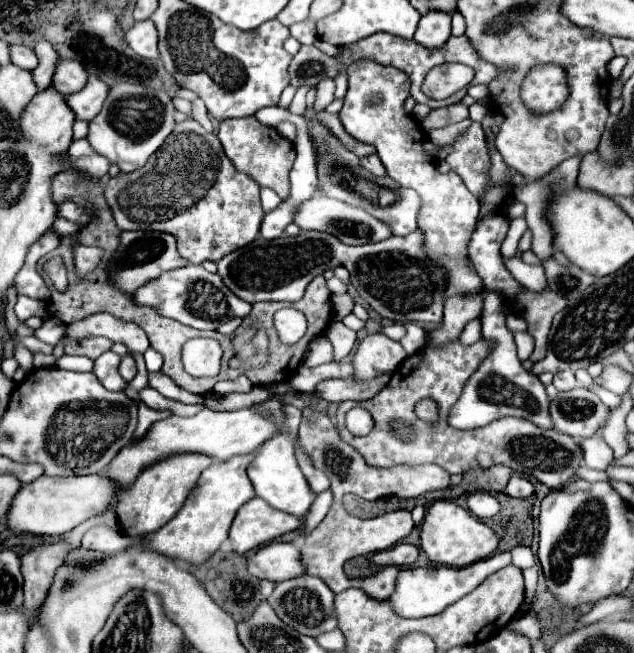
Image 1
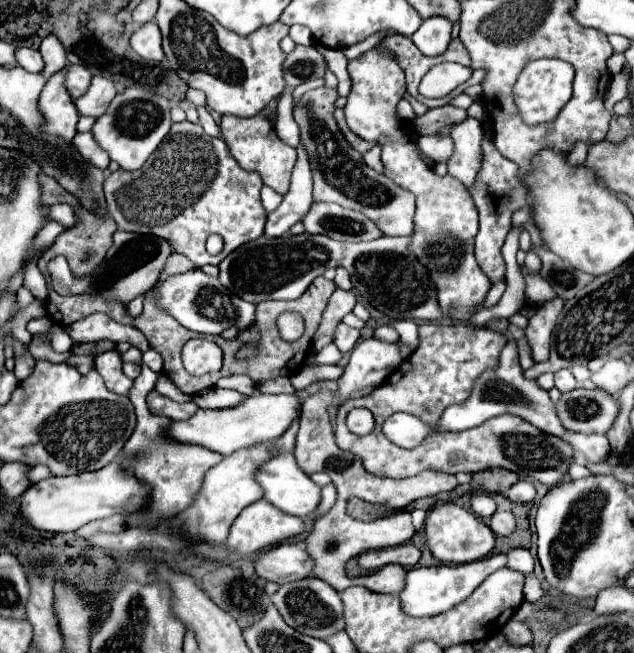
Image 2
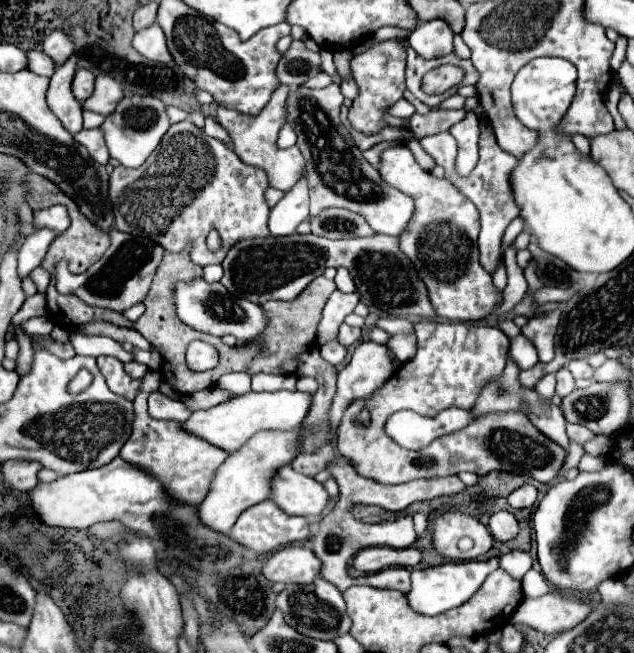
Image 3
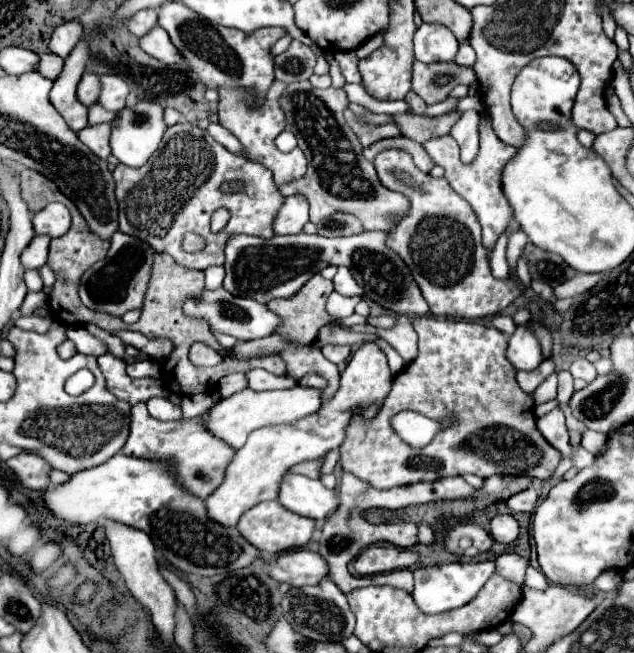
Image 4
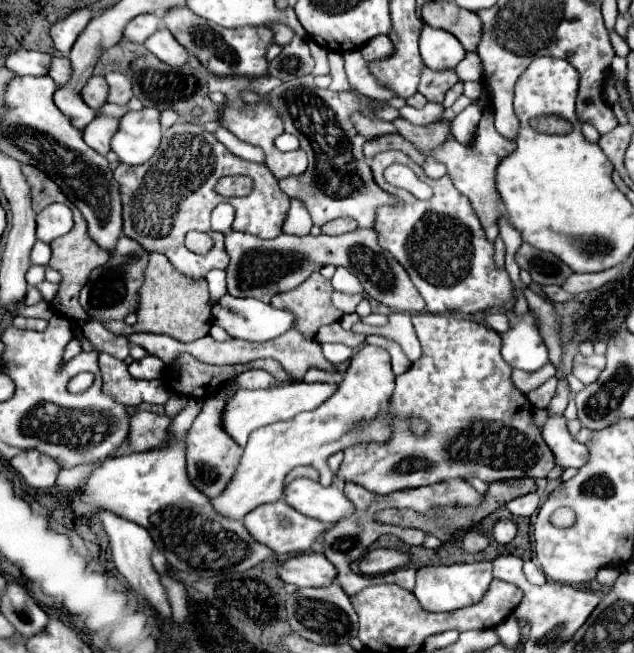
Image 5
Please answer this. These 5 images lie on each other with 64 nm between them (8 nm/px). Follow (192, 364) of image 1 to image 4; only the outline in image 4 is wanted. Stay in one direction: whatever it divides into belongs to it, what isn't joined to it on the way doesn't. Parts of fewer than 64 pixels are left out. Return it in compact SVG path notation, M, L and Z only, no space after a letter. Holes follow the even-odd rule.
M194 342L194 344L192 344L188 358L190 358L192 364L196 364L196 366L216 366L216 364L219 364L220 360L222 360L222 356L220 356L214 348L210 348L210 346L202 344L202 342Z

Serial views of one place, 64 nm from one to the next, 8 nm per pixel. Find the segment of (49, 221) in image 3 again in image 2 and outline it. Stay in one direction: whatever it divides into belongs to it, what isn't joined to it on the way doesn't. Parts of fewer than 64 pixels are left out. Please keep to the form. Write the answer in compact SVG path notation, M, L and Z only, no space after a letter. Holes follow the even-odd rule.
M68 204L52 206L50 212L48 212L48 218L64 224L66 228L72 228L72 224L76 224L76 214L72 212L72 206L68 206Z

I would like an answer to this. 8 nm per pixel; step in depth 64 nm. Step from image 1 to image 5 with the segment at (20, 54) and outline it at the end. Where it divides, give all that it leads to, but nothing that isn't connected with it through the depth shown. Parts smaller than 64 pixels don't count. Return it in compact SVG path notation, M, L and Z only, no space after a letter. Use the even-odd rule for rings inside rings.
M52 56L52 64L48 68L48 76L58 84L66 84L68 82L68 74L70 74L70 60L68 58L58 58L58 56Z

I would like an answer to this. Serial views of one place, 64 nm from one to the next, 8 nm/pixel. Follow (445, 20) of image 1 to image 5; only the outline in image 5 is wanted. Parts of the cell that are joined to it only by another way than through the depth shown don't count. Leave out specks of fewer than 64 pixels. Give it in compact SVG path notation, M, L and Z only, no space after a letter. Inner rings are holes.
M432 26L422 28L418 46L424 64L432 70L456 68L456 64L464 58L466 52L454 34Z

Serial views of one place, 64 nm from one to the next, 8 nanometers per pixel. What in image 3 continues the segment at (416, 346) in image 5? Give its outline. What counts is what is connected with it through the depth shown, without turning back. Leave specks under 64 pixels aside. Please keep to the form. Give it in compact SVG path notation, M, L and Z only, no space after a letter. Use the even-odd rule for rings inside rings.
M396 334L388 340L388 348L394 352L394 356L400 362L408 362L417 351L417 340L414 336L404 336L404 334Z

